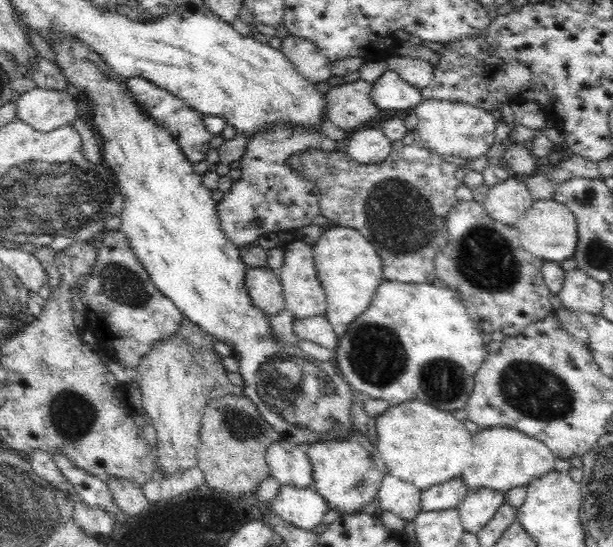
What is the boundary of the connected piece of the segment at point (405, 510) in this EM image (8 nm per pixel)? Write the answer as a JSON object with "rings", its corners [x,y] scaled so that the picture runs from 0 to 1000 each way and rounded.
{"rings":[[[628,867],[617,898],[623,934],[638,934],[659,952],[674,951],[684,938],[684,898],[670,883],[657,883],[638,867]]]}

